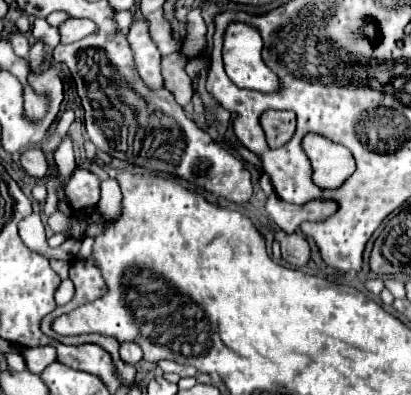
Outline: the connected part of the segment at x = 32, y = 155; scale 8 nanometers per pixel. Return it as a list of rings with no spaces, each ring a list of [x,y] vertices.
[[[35,146],[35,148],[29,148],[21,154],[21,166],[23,170],[29,174],[29,176],[35,176],[39,180],[43,180],[45,172],[48,171],[49,166],[44,154],[41,154],[41,150]]]

